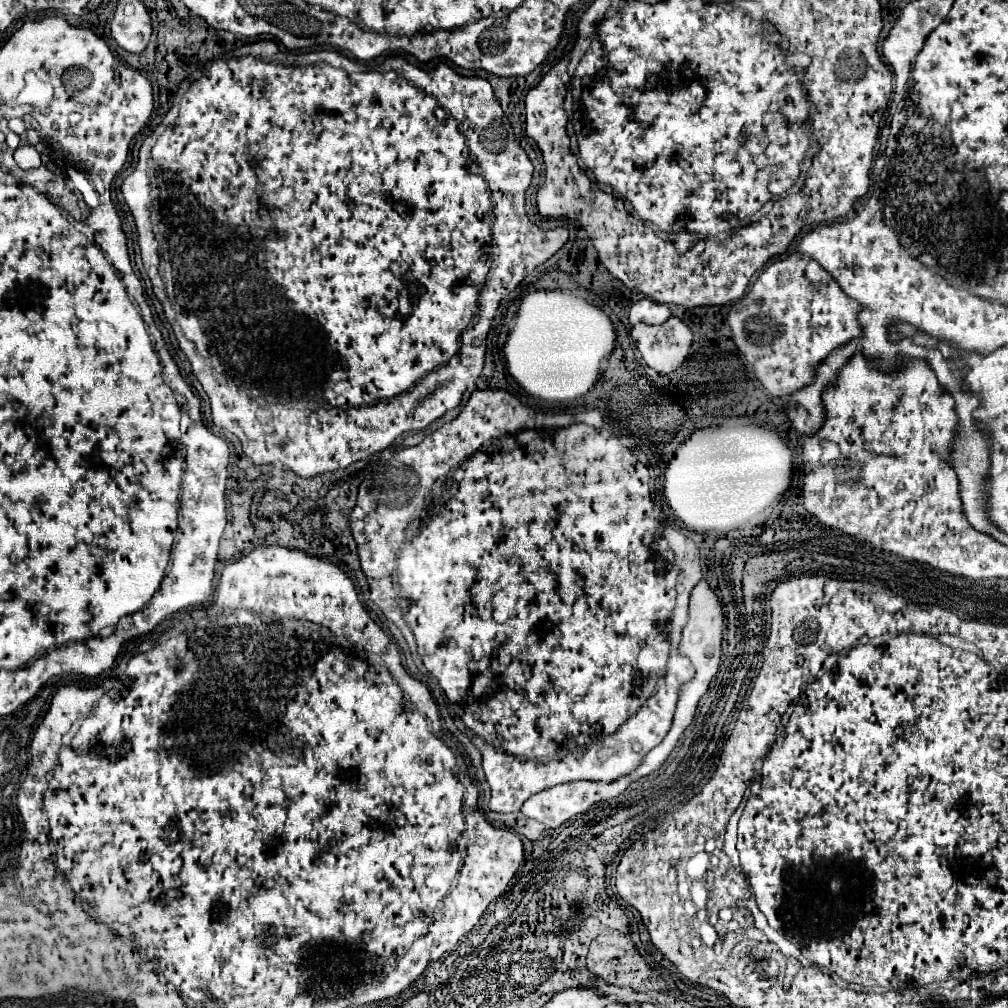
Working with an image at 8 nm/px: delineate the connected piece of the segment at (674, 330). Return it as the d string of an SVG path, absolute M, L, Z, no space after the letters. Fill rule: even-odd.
M674 316L658 326L632 326L630 338L636 342L644 362L660 374L674 372L688 358L692 344L690 328Z

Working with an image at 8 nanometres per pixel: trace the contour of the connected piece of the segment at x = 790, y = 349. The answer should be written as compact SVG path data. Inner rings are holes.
M788 254L772 262L742 300L728 314L732 340L740 354L754 366L756 378L776 396L786 398L812 382L812 368L836 346L860 336L856 328L860 306L848 300L840 286L806 256Z

